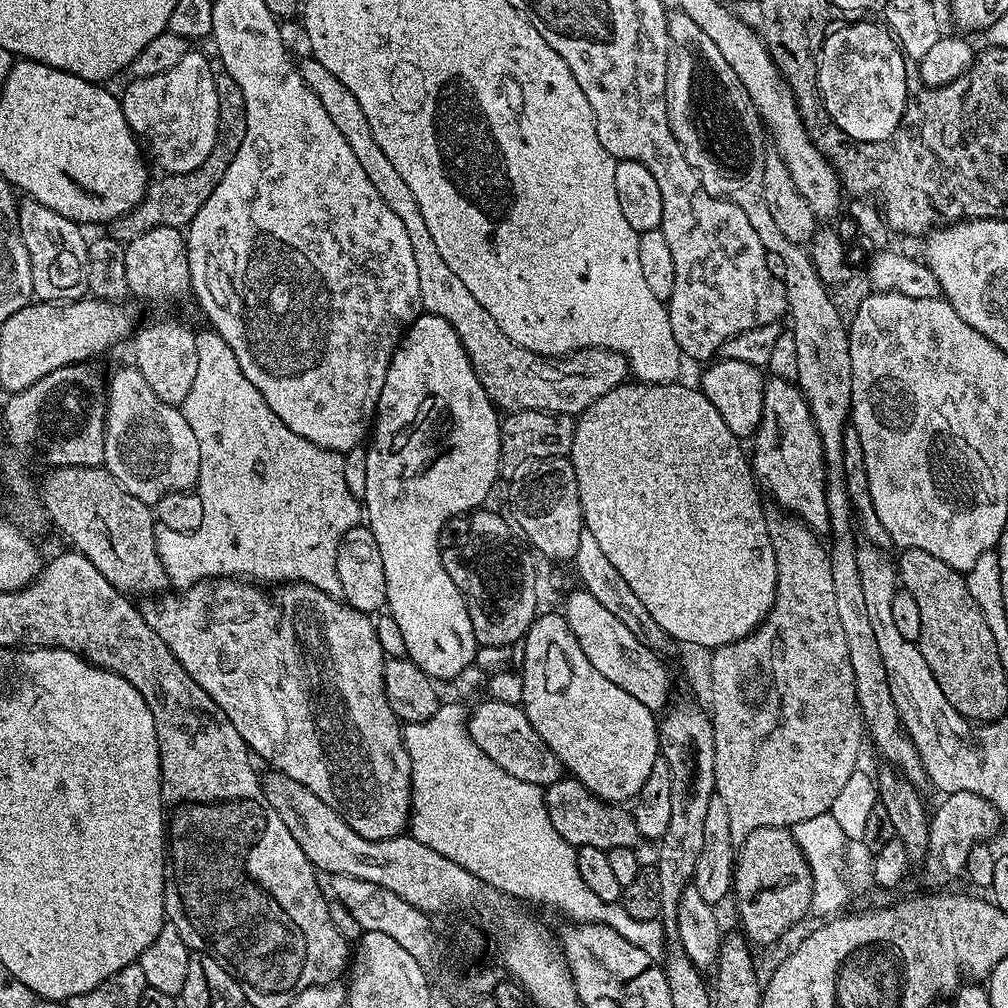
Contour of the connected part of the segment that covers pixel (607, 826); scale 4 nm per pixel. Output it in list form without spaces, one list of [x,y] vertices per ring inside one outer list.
[[[561,778],[544,788],[546,810],[550,814],[550,822],[554,822],[554,830],[566,838],[573,848],[582,846],[598,846],[609,848],[636,848],[642,840],[640,826],[627,807],[619,804],[608,804],[599,800],[582,782],[574,778]]]

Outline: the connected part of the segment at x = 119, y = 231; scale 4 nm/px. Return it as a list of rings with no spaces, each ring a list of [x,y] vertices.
[[[217,71],[214,86],[218,90],[218,130],[214,150],[208,155],[206,162],[198,166],[198,170],[164,174],[159,177],[161,180],[153,179],[139,206],[131,208],[127,214],[107,225],[107,235],[118,243],[127,246],[134,238],[138,238],[138,234],[154,230],[158,226],[187,229],[194,214],[202,210],[202,202],[206,202],[206,198],[214,194],[214,186],[222,182],[222,174],[226,174],[230,162],[234,162],[234,154],[238,154],[238,146],[242,146],[242,138],[246,138],[246,106],[242,102],[242,90],[238,90],[238,82],[234,82],[228,72]]]

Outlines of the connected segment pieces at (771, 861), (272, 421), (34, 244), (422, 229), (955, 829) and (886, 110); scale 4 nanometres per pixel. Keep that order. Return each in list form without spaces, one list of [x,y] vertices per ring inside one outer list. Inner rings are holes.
[[[786,828],[754,830],[738,846],[731,895],[736,896],[743,935],[753,945],[772,944],[812,908],[812,871],[798,842]]]
[[[211,330],[197,331],[196,345],[198,346],[198,374],[194,377],[194,386],[190,386],[190,394],[186,394],[182,411],[186,422],[190,422],[190,430],[194,430],[194,438],[198,438],[200,465],[198,466],[198,482],[194,490],[202,498],[202,526],[198,526],[198,530],[194,530],[192,533],[181,533],[157,523],[158,558],[162,558],[162,566],[166,570],[171,587],[183,590],[193,588],[201,580],[247,578],[252,582],[264,582],[260,580],[303,582],[331,596],[342,597],[342,582],[338,582],[338,546],[347,532],[357,527],[362,520],[361,501],[354,494],[350,494],[350,486],[346,486],[343,455],[314,446],[314,442],[306,442],[306,438],[294,434],[294,430],[290,430],[290,426],[281,422],[278,414],[274,414],[274,410],[270,410],[270,406],[266,404],[266,398],[262,398],[262,394],[258,394],[258,390],[254,390],[254,386],[250,386],[246,374],[242,374],[242,370],[238,366],[238,360],[234,358],[234,352],[230,350],[230,346],[226,346],[226,342],[219,334]]]
[[[24,198],[18,204],[18,226],[26,254],[30,254],[32,295],[40,302],[67,302],[89,295],[88,245],[81,225],[62,218],[54,210],[42,206],[42,202]]]
[[[305,58],[304,61],[299,61],[298,67],[302,78],[310,86],[310,90],[314,90],[314,94],[322,102],[322,106],[326,106],[326,114],[330,114],[334,126],[338,126],[342,138],[346,138],[346,142],[350,142],[350,150],[354,150],[354,158],[358,158],[363,172],[366,173],[366,178],[370,178],[370,183],[373,184],[374,190],[378,190],[382,202],[386,202],[386,206],[390,206],[390,210],[394,210],[394,214],[398,214],[402,226],[406,226],[406,235],[410,237],[410,246],[414,249],[414,263],[418,266],[418,290],[420,291],[420,303],[423,311],[430,316],[446,318],[446,322],[450,322],[450,326],[454,326],[454,334],[458,334],[458,338],[470,358],[470,366],[474,370],[474,374],[478,374],[478,382],[482,382],[482,390],[486,390],[486,394],[493,402],[499,405],[505,413],[519,412],[529,408],[539,412],[550,412],[557,416],[575,417],[577,414],[585,412],[598,398],[602,398],[602,394],[610,394],[610,390],[614,390],[619,384],[625,383],[629,379],[627,358],[621,352],[612,352],[609,348],[583,348],[580,352],[574,352],[570,356],[553,358],[539,356],[514,342],[510,342],[510,338],[506,338],[506,334],[502,334],[502,330],[498,330],[498,322],[494,322],[494,318],[490,318],[490,314],[486,314],[486,306],[482,306],[478,302],[478,298],[474,298],[474,294],[470,294],[470,290],[466,290],[462,278],[458,278],[458,274],[454,274],[454,270],[450,270],[450,265],[444,261],[442,254],[438,254],[438,246],[434,243],[434,237],[426,227],[426,218],[422,218],[422,210],[418,206],[410,186],[406,186],[402,174],[398,174],[398,170],[394,170],[390,158],[386,158],[386,154],[382,154],[382,146],[378,146],[378,142],[374,142],[374,130],[370,130],[370,122],[366,122],[366,114],[362,114],[362,106],[358,106],[358,100],[354,98],[354,94],[350,94],[350,90],[346,90],[346,86],[342,86],[342,82],[338,82],[338,78],[334,78],[334,74],[330,74],[330,70],[326,70],[326,66],[322,66],[317,60]]]
[[[949,792],[944,801],[931,813],[928,822],[928,849],[922,861],[924,880],[932,886],[948,886],[956,875],[963,873],[967,858],[977,845],[991,841],[1002,828],[1002,817],[999,810],[986,798],[969,792]]]
[[[856,22],[838,29],[824,39],[817,63],[819,90],[828,116],[856,142],[880,142],[896,130],[907,102],[905,55],[887,27],[872,22]]]

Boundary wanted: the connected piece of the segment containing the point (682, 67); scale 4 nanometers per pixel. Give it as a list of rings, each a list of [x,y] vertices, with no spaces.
[[[679,10],[668,12],[668,61],[666,62],[666,106],[668,107],[668,121],[672,127],[674,138],[690,166],[698,174],[702,186],[706,191],[718,197],[719,200],[729,200],[746,214],[750,226],[762,238],[765,252],[773,252],[782,257],[786,262],[784,293],[788,299],[787,315],[792,316],[790,331],[794,336],[795,353],[798,360],[798,374],[795,383],[801,394],[810,406],[810,414],[814,418],[814,426],[818,430],[818,438],[822,438],[824,451],[824,467],[826,479],[824,481],[824,501],[828,507],[828,532],[832,536],[830,543],[830,578],[834,578],[834,599],[836,599],[838,618],[842,622],[842,630],[846,634],[846,648],[850,650],[850,667],[854,669],[854,686],[858,694],[858,706],[864,719],[867,739],[873,744],[887,763],[895,768],[909,783],[920,786],[925,783],[924,767],[920,761],[918,750],[911,738],[900,727],[898,706],[894,706],[894,698],[890,694],[890,682],[886,674],[886,665],[882,662],[882,654],[878,650],[878,638],[874,638],[874,625],[870,623],[870,613],[866,607],[866,594],[862,594],[862,574],[858,570],[858,536],[854,531],[854,509],[852,500],[848,497],[848,487],[844,477],[844,462],[842,456],[842,438],[844,429],[849,427],[852,415],[852,355],[850,346],[849,329],[846,320],[840,317],[836,304],[832,301],[829,285],[821,280],[812,264],[809,249],[803,244],[790,242],[778,225],[774,222],[774,214],[766,207],[766,197],[762,194],[764,179],[762,170],[766,170],[766,158],[769,153],[764,149],[766,144],[766,125],[760,118],[760,112],[754,106],[750,94],[746,94],[746,86],[738,82],[738,74],[730,70],[730,62],[722,58],[718,46],[706,35],[706,30]]]

